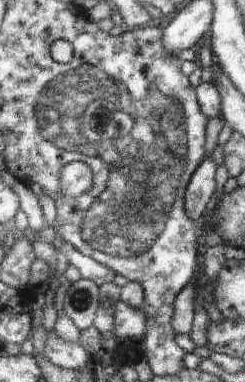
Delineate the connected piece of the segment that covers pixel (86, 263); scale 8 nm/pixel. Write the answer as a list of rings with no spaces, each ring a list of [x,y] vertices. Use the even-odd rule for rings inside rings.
[[[63,241],[62,250],[72,263],[76,263],[76,265],[82,269],[84,277],[92,279],[92,281],[98,283],[100,287],[104,287],[104,285],[108,285],[108,283],[114,283],[117,272],[111,267],[100,263],[97,259],[94,259],[94,257],[84,255],[84,253],[78,251],[69,241]]]

